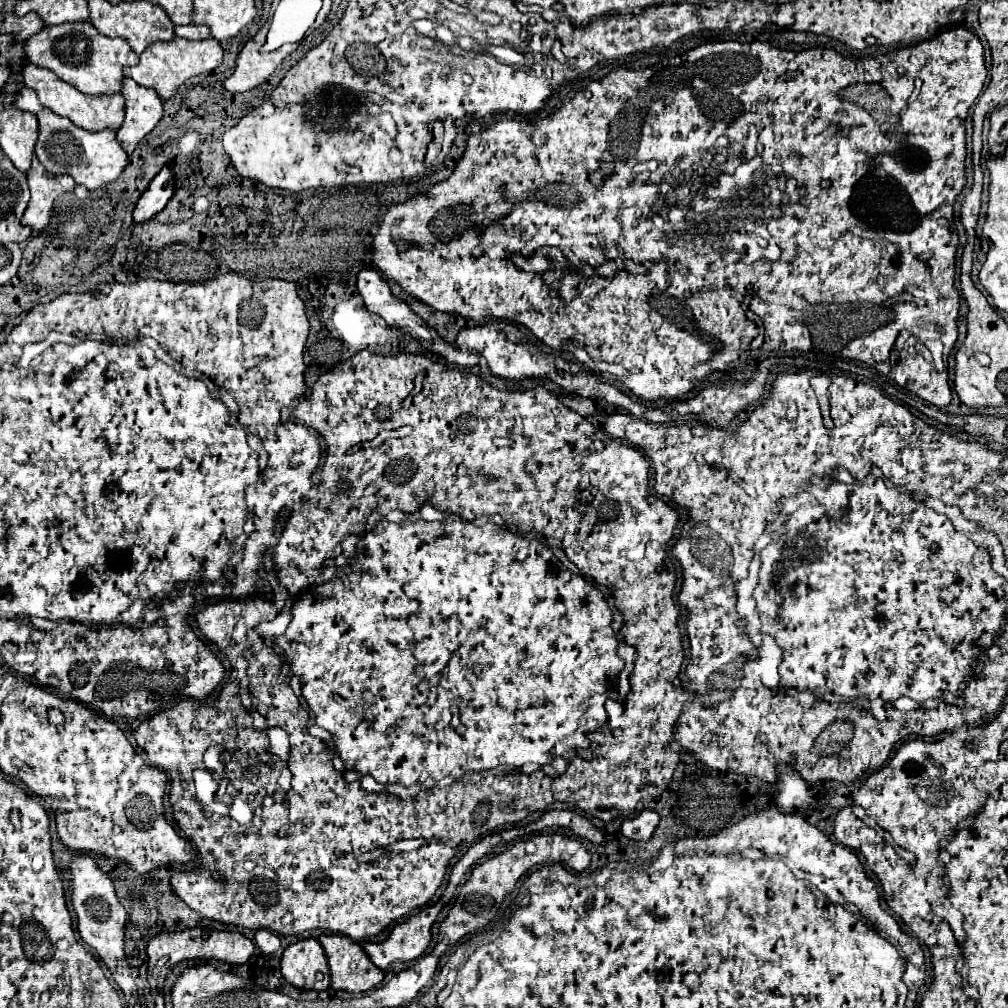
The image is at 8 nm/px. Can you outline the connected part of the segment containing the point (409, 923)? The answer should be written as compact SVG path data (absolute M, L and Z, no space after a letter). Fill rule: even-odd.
M462 856L462 858L454 864L452 874L450 874L450 880L448 880L448 886L446 886L446 890L444 890L444 894L442 894L442 898L440 898L438 902L434 902L432 906L420 910L418 914L410 916L408 920L396 924L396 926L390 930L390 934L388 934L388 938L386 938L384 942L366 942L366 944L364 944L366 954L370 956L370 960L372 960L380 970L386 970L388 964L392 964L392 962L396 962L396 960L404 960L404 962L416 960L416 958L420 958L420 956L426 952L426 948L428 948L428 944L430 944L430 940L432 940L432 932L430 932L430 928L432 928L432 924L434 924L438 912L440 912L442 906L450 900L450 896L454 894L456 886L458 886L460 880L464 878L464 872L466 872L474 862L476 862L476 860L466 860L466 858ZM464 868L466 868L466 870L464 870Z

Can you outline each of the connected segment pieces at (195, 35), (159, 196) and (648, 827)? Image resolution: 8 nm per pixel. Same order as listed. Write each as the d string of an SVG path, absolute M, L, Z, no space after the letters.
M198 24L176 26L176 36L190 38L190 40L204 40L210 36L210 30L208 30L208 26L198 26Z
M162 168L154 180L150 182L150 186L144 190L144 194L140 196L134 212L132 212L132 218L136 224L140 222L146 222L150 220L154 214L158 214L166 204L168 200L172 198L172 174L170 174L170 168Z
M642 810L638 816L626 818L622 822L620 832L626 838L632 838L632 840L648 840L652 836L652 832L656 830L658 820L660 818L658 818L658 814L654 810Z

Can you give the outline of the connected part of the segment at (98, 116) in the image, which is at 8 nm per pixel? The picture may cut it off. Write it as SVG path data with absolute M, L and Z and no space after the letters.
M26 64L22 70L22 76L24 76L24 86L32 88L38 94L38 100L46 108L52 108L52 110L56 110L56 114L70 118L76 126L80 126L84 130L90 130L90 132L98 132L104 128L118 130L122 120L124 120L124 98L122 98L122 94L102 94L102 96L82 94L74 86L60 82L54 74L50 74L50 70L40 68L36 64Z

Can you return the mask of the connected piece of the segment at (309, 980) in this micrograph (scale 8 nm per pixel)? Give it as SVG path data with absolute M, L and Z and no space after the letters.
M304 938L290 944L282 954L282 976L302 990L326 990L330 970L320 942Z

